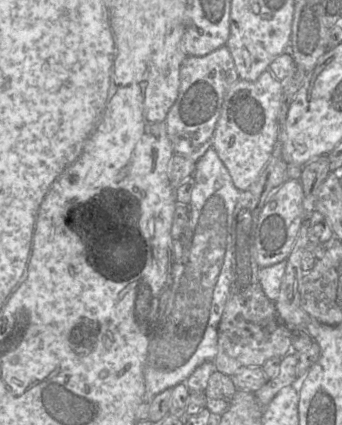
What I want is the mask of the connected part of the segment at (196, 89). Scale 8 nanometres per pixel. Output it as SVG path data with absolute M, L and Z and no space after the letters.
M226 45L205 56L187 56L184 59L179 71L178 94L166 115L167 134L174 154L197 162L212 147L225 95L238 79L234 60Z

